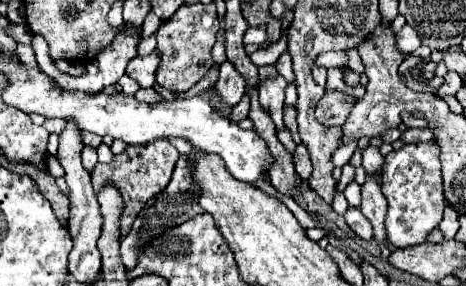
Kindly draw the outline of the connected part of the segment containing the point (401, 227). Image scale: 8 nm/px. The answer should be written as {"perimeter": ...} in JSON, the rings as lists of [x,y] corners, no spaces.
{"perimeter":[[[436,142],[404,144],[400,150],[392,150],[384,158],[382,166],[382,194],[388,200],[386,214],[386,238],[394,248],[416,246],[440,224],[444,210],[444,184],[438,162]]]}

